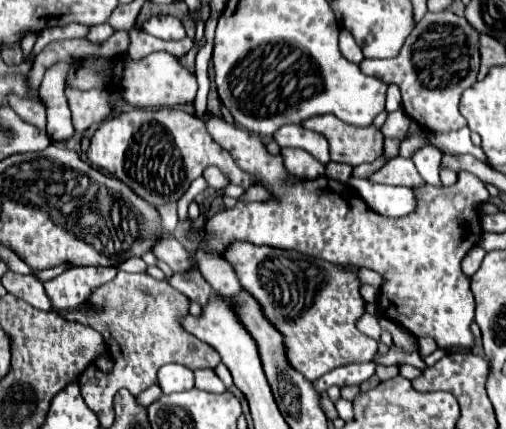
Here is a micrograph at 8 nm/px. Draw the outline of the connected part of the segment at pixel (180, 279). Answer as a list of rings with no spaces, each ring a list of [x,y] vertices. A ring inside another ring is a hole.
[[[211,115],[207,131],[231,153],[243,171],[253,173],[265,187],[277,193],[279,199],[265,203],[237,203],[233,209],[215,213],[205,223],[205,241],[195,253],[201,273],[197,269],[175,273],[169,279],[175,289],[193,301],[199,301],[199,305],[207,303],[211,291],[235,297],[243,287],[237,281],[233,265],[229,265],[223,255],[233,241],[295,249],[331,263],[351,263],[377,271],[385,279],[377,303],[381,317],[393,319],[417,339],[433,337],[439,347],[473,347],[475,339],[469,325],[475,315],[475,297],[469,289],[469,277],[461,271],[461,259],[481,239],[475,205],[489,199],[483,181],[461,171],[457,183],[451,187],[421,187],[421,191],[417,191],[419,207],[415,213],[397,219],[381,217],[345,183],[327,177],[297,181],[293,185],[285,183],[289,173],[285,171],[281,155],[271,155],[259,135],[229,125],[215,115]],[[195,279],[199,281],[197,287]]]

